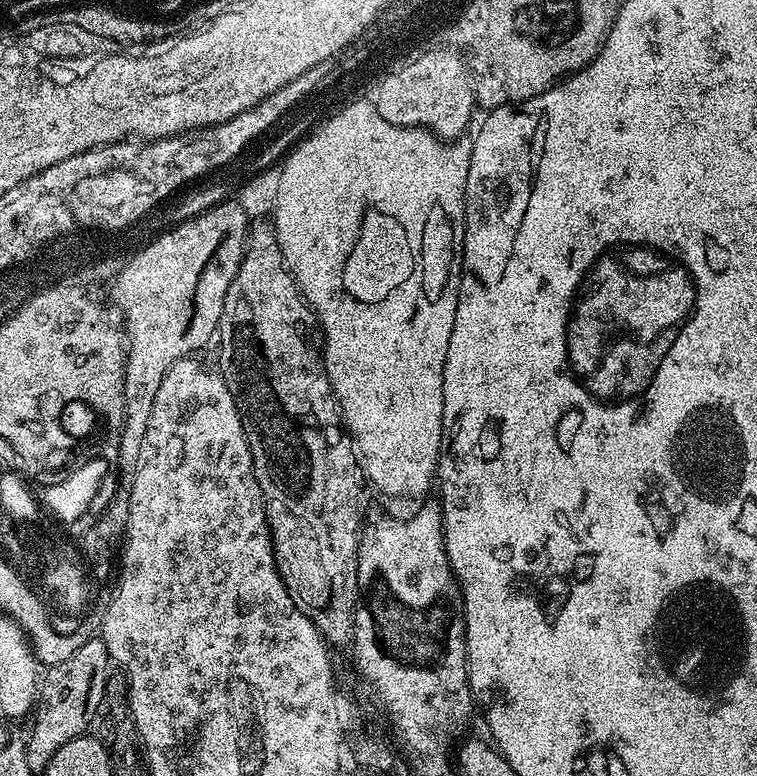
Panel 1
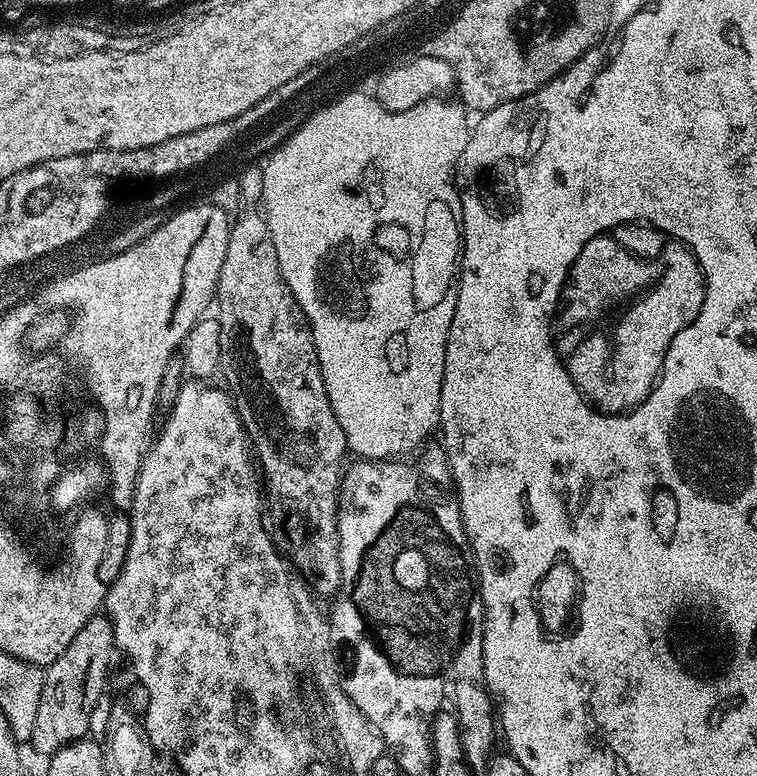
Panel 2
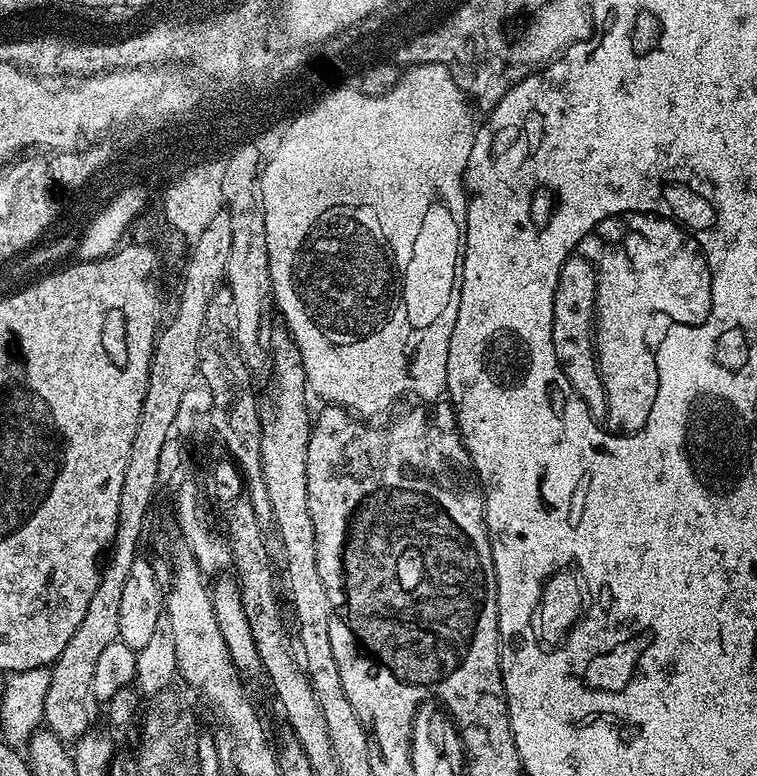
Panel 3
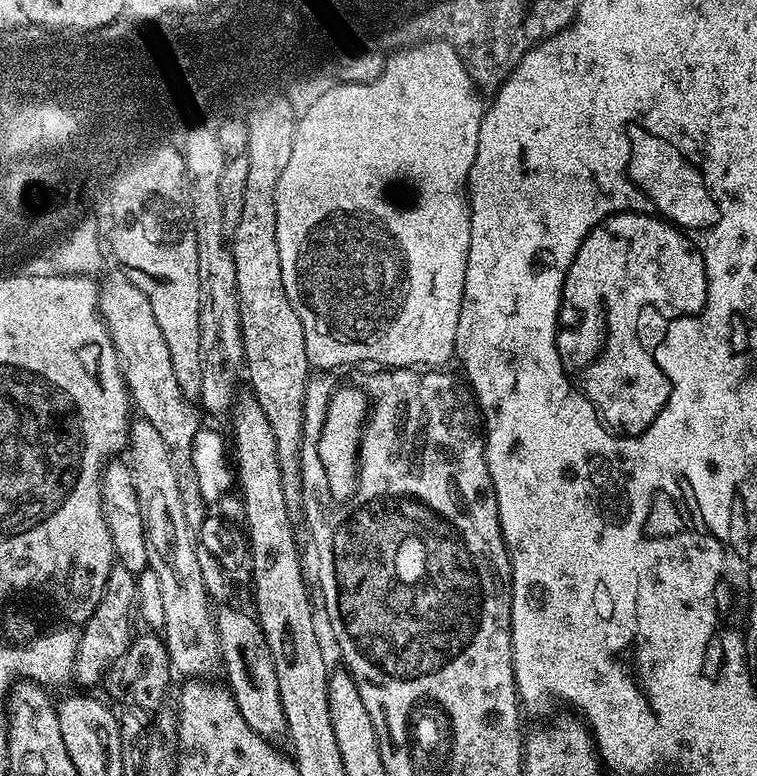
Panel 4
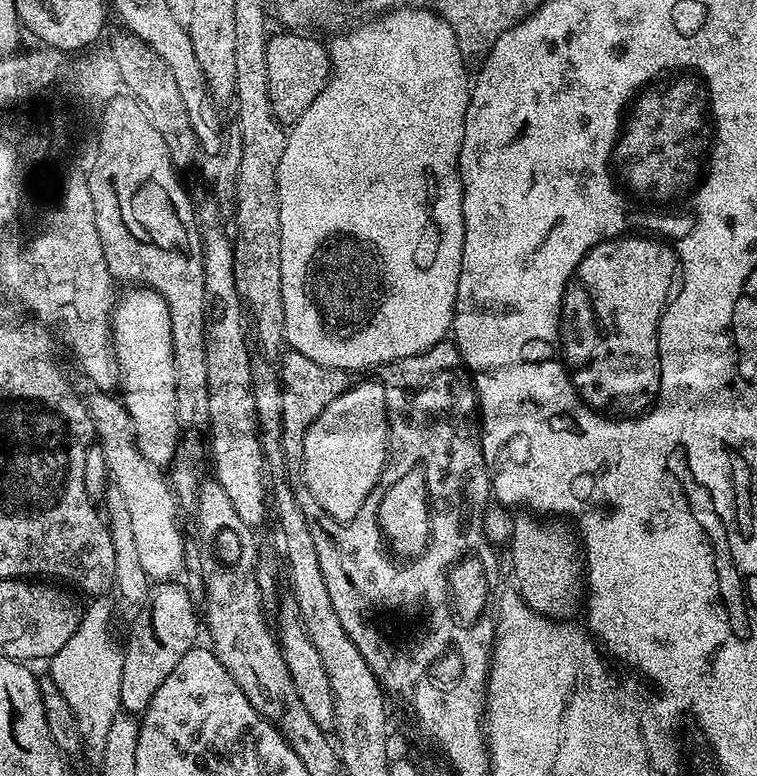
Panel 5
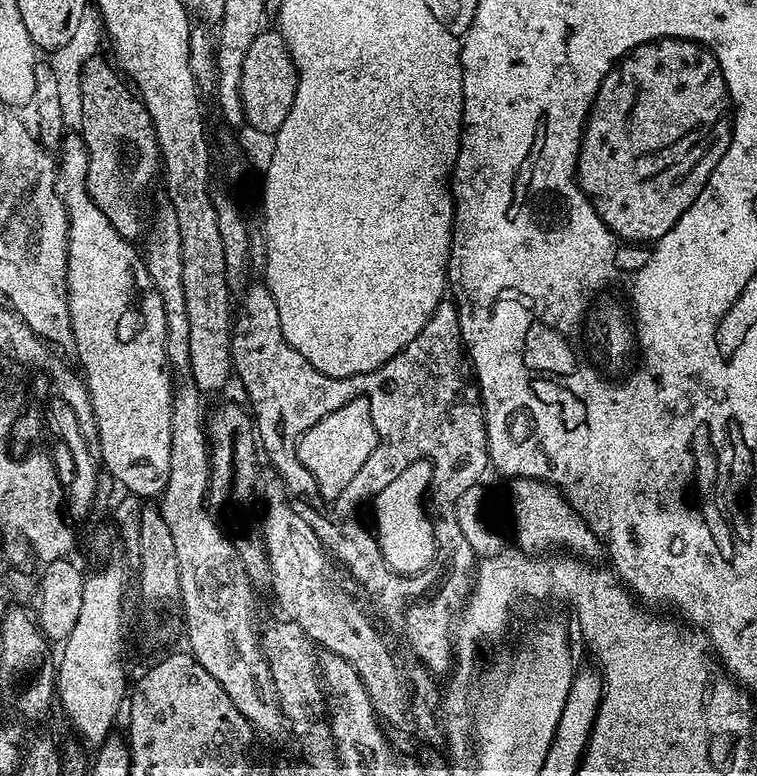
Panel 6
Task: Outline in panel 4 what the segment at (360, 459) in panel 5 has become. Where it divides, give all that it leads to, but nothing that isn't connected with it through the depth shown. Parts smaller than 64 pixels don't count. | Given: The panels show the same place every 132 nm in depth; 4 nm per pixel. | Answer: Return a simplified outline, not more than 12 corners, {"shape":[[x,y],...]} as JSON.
{"shape":[[337,387],[319,434],[325,489],[345,503],[356,488],[370,410],[360,387]]}

